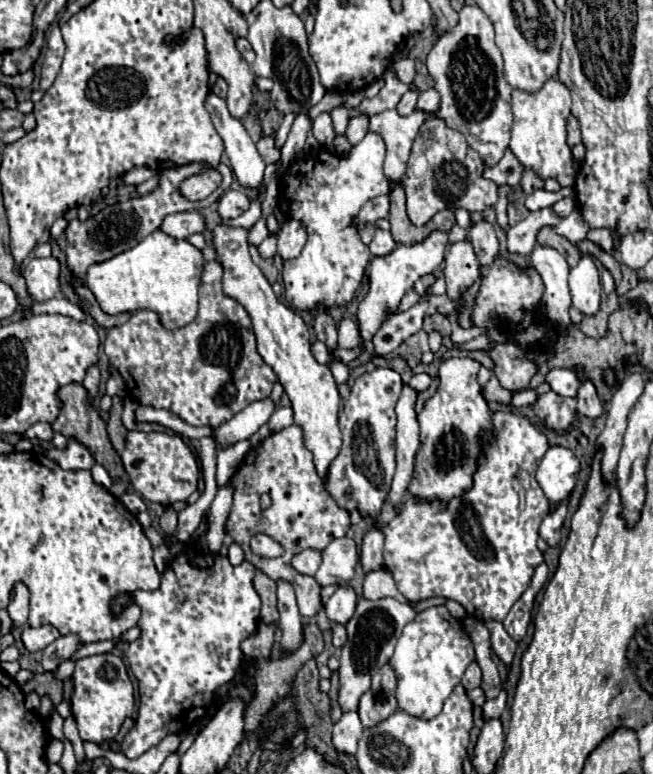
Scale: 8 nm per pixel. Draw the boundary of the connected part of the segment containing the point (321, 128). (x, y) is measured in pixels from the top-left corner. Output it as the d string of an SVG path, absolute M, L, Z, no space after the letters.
M327 112L319 114L319 116L313 120L313 136L315 136L315 140L317 140L321 146L331 146L331 144L333 144L335 130L333 130L331 116L329 116Z

